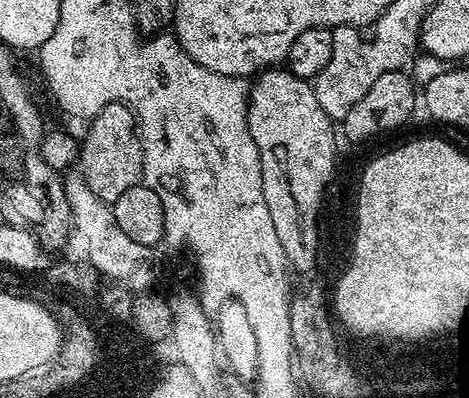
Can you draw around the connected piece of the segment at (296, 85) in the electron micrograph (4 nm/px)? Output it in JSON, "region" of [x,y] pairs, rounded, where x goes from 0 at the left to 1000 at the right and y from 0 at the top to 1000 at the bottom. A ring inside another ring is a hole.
{"region":[[[580,168],[554,181],[542,196],[527,246],[527,307],[531,339],[539,339],[539,359],[548,359],[552,382],[565,520],[574,520],[574,543],[582,548],[582,573],[591,580],[591,601],[599,601],[599,621],[603,638],[612,643],[612,663],[629,686],[642,676],[661,676],[672,686],[663,671],[663,646],[646,636],[646,595],[638,595],[638,555],[629,555],[629,505],[620,505],[620,475],[612,475],[612,435],[655,435],[655,425],[646,425],[646,405],[655,405],[655,394],[638,384],[638,394],[620,394],[620,405],[612,405],[612,384],[578,384],[578,374],[706,374],[706,344],[719,334],[716,317],[706,296],[693,289],[693,279],[684,279],[684,259],[676,259],[676,239],[665,206],[629,193],[603,168]]]}

